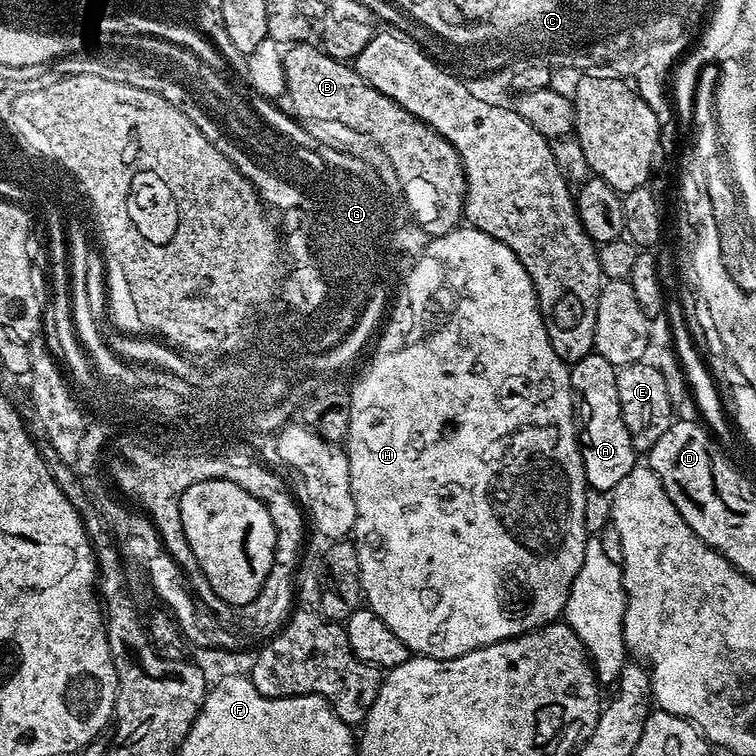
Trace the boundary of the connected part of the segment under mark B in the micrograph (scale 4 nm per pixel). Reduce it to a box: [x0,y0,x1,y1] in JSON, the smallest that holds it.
[284,43,464,238]

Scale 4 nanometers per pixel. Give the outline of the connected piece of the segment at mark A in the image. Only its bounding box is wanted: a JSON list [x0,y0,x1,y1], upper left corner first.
[570,350,638,494]

